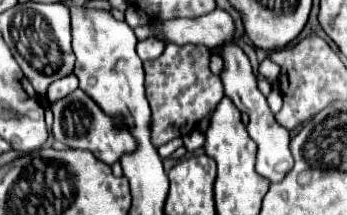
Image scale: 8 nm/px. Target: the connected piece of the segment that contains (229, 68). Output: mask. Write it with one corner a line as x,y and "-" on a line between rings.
234,40
224,42
221,46
221,58
224,65
222,66
222,84
224,84
224,92
226,96
232,98
232,102
238,106
240,112
246,112
250,116
250,124
248,124
248,134
250,138
258,144
258,162
256,162
256,170
266,176
270,182
282,182
286,178
286,174
292,170
294,166
294,158
290,154
288,148
288,140
290,140
290,132
284,130
276,120
274,114
270,112
266,98
262,96
262,92
256,86
256,76
252,72
250,60
244,54
244,50
240,46
234,44

